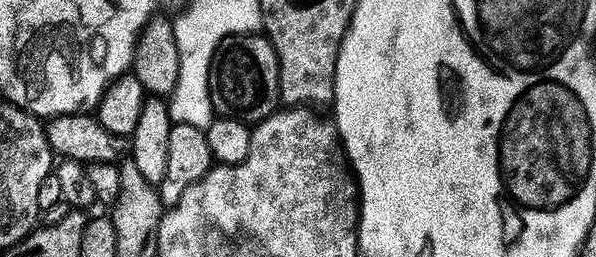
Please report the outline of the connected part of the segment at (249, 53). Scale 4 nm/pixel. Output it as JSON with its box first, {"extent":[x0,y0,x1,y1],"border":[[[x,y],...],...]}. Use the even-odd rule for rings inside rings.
{"extent":[209,33,280,125],"border":[[[262,33],[231,35],[219,42],[215,56],[211,62],[209,73],[209,89],[211,90],[211,106],[224,119],[236,119],[248,125],[261,122],[272,115],[280,106],[279,97],[279,62],[273,45]]]}

